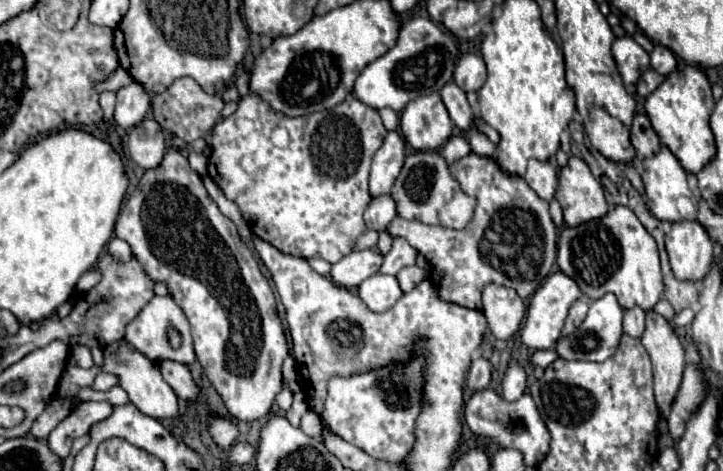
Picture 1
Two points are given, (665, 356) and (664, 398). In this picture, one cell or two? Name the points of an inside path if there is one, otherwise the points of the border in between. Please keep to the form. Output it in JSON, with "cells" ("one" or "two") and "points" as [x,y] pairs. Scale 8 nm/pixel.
{"cells":"one","points":[[659,370]]}

